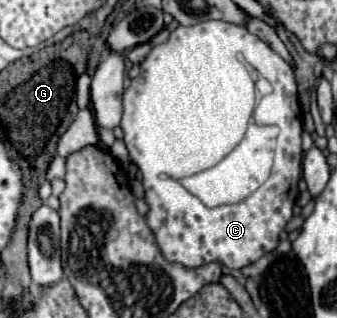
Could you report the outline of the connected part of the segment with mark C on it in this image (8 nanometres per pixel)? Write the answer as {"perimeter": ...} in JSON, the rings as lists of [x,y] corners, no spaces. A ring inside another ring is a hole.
{"perimeter":[[[207,20],[191,26],[179,25],[170,32],[170,38],[164,44],[154,46],[140,64],[140,74],[124,92],[124,114],[120,126],[124,130],[124,144],[130,158],[142,172],[144,198],[148,204],[146,224],[154,232],[156,244],[168,262],[178,262],[186,268],[200,268],[204,264],[218,262],[230,270],[240,270],[254,264],[260,260],[260,256],[272,252],[280,244],[280,234],[286,230],[286,224],[292,218],[294,202],[298,198],[298,180],[302,174],[302,108],[292,68],[260,38],[240,26],[221,20]],[[244,61],[252,64],[263,76],[260,78],[268,80],[274,88],[270,96],[262,98],[258,108],[258,77],[250,76],[244,68]]]}

